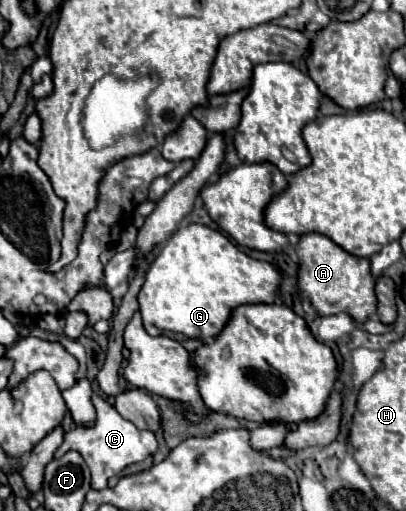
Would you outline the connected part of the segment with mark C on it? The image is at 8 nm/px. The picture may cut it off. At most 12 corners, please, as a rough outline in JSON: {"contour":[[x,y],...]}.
{"contour":[[100,394],[96,422],[66,432],[54,458],[82,454],[92,488],[158,450]]}

